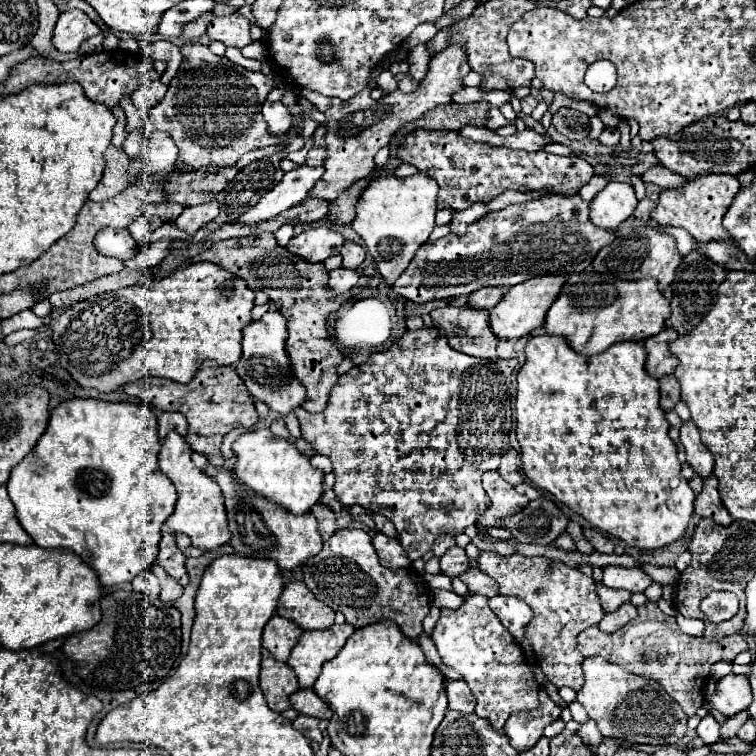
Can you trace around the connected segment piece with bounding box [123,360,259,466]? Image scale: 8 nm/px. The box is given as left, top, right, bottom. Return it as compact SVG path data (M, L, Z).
M205 360L189 384L177 384L167 378L145 376L139 382L123 386L123 392L153 404L161 412L175 410L175 412L185 414L189 422L187 436L183 436L185 442L191 446L191 450L207 454L213 466L223 464L223 458L219 452L223 436L231 432L233 428L241 428L241 426L249 428L257 424L259 420L257 410L253 406L253 398L247 392L243 380L239 380L235 366L219 366L213 360Z

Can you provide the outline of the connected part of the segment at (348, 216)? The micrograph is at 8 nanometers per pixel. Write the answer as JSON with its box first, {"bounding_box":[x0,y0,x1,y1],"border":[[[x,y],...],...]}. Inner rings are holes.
{"bounding_box":[329,176,371,224],"border":[[[367,176],[367,180],[359,180],[355,184],[351,184],[351,188],[347,188],[347,192],[343,192],[343,196],[339,196],[337,200],[331,202],[329,206],[329,220],[339,222],[339,224],[349,224],[355,218],[355,208],[359,202],[359,194],[363,190],[367,190],[367,184],[371,184],[371,176]]]}

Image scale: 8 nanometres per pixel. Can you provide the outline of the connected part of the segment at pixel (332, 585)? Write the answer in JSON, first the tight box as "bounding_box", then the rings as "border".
{"bounding_box":[303,530,431,640],"border":[[[337,530],[323,544],[323,550],[303,564],[303,576],[315,598],[335,612],[343,612],[345,620],[355,628],[391,620],[405,636],[409,636],[409,640],[415,640],[423,632],[421,622],[431,608],[431,594],[425,588],[423,578],[413,568],[383,568],[373,548],[371,536],[365,530]]]}

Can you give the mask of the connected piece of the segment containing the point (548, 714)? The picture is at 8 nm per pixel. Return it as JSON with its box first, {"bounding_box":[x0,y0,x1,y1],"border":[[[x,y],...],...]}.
{"bounding_box":[503,690,561,752],"border":[[[539,690],[539,708],[531,712],[511,714],[505,722],[503,732],[507,734],[511,746],[517,752],[533,748],[533,744],[543,736],[543,728],[557,720],[561,714],[561,706],[555,704],[545,690]]]}

